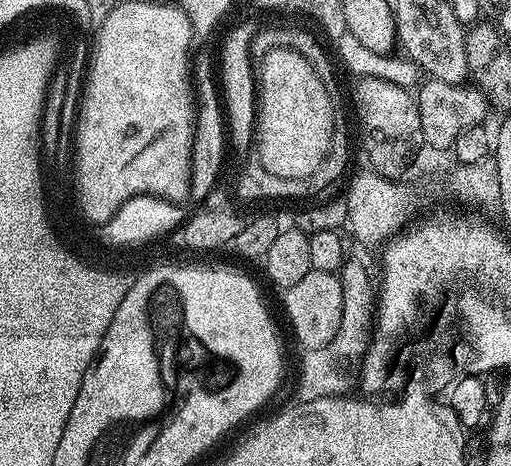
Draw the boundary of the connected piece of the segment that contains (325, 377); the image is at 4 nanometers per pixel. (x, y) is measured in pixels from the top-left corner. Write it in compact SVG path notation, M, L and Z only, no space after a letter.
M353 264L344 265L341 271L344 304L341 307L341 324L337 334L327 347L306 351L299 366L298 401L334 398L348 393L351 381L356 381L365 355L373 341L373 319L377 314L376 295L371 279L362 272L355 272Z

